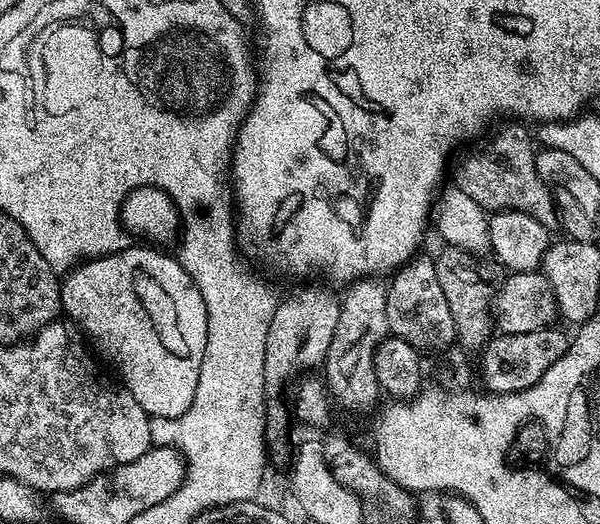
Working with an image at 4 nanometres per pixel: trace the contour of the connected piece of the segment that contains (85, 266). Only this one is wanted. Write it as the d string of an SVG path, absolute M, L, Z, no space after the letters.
M131 247L122 249L118 253L109 253L107 257L91 257L75 265L69 273L65 274L62 281L62 313L70 316L69 320L75 326L78 324L94 340L93 348L95 350L98 348L114 364L113 372L120 378L121 384L125 385L132 399L136 399L136 403L140 403L140 407L144 407L144 411L150 414L151 418L179 417L192 407L192 399L200 383L200 363L204 363L204 347L208 343L208 311L204 303L204 295L200 295L198 290L198 284L194 282L192 275L188 275L188 271L184 271L177 256L169 257L168 254L157 253L154 249Z

